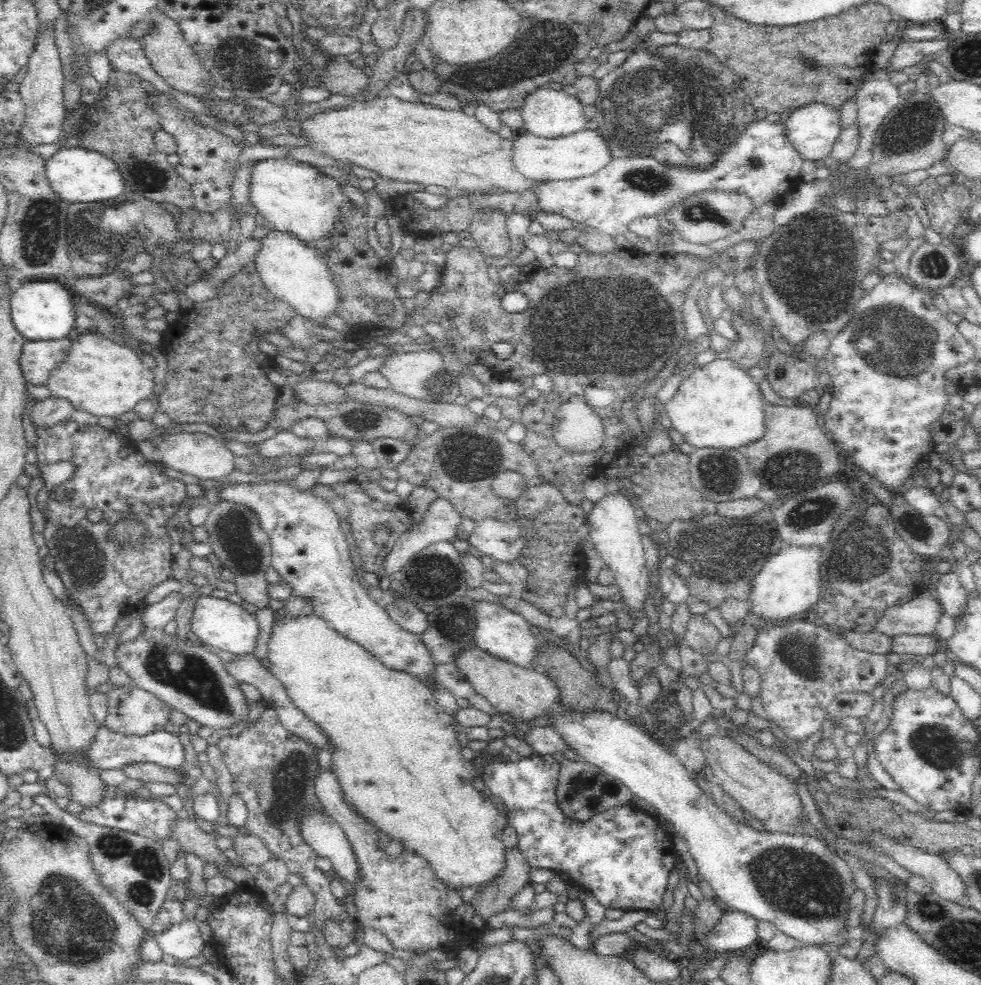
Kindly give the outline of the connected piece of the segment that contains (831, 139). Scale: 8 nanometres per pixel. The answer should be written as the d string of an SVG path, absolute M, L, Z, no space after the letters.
M812 103L796 109L785 123L788 142L804 160L828 159L838 138L840 112Z

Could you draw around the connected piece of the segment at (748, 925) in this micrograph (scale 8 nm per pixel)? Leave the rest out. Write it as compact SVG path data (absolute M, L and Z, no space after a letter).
M742 911L724 912L712 930L704 932L704 944L711 953L738 953L741 948L761 943L757 922L753 916Z

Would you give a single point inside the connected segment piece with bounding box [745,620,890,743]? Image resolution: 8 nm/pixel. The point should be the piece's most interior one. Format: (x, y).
(803, 667)

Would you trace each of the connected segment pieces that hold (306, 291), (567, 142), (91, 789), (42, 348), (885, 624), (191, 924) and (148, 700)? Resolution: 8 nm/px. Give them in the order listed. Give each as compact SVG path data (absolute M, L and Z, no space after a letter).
M273 230L259 242L253 265L264 287L296 309L298 315L324 324L324 319L334 313L339 297L322 258L306 242L282 231Z
M584 129L560 138L544 138L528 132L516 133L512 140L512 164L529 181L572 180L596 174L610 162L610 152L596 129Z
M60 762L55 778L69 787L69 798L81 806L92 806L106 797L105 784L102 783L99 772L89 770L89 766L69 766L69 762Z
M72 336L64 338L63 341L26 341L20 365L27 382L36 386L44 385L48 370L52 370L52 367L61 362L62 355L69 350L71 340Z
M932 590L918 593L912 600L886 609L872 628L895 637L900 635L933 636L940 620L941 604Z
M185 918L154 937L164 954L170 954L178 961L193 959L203 952L206 945L201 937L199 923L196 918Z
M115 686L104 694L106 696L106 716L103 726L114 734L120 734L124 738L142 738L146 734L164 730L170 723L170 710L164 702L154 697L150 692L141 690L136 686Z

